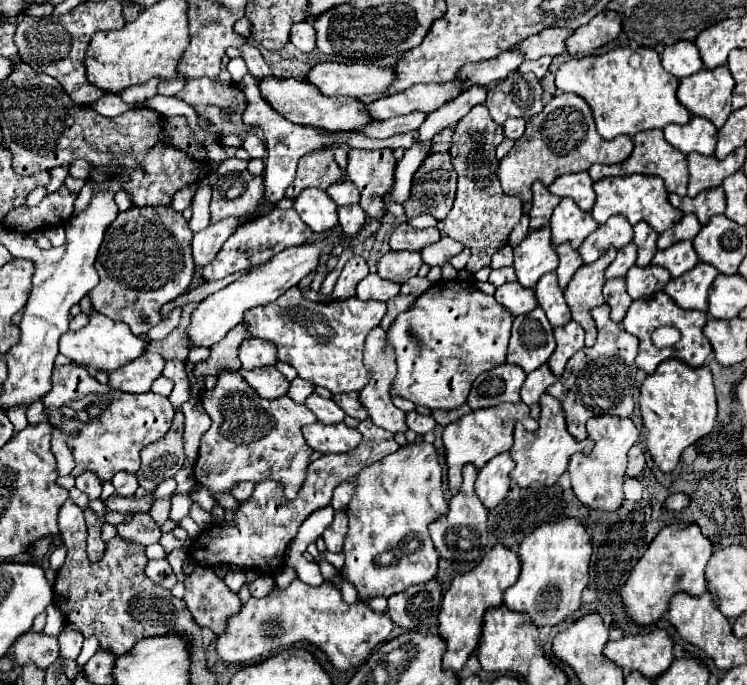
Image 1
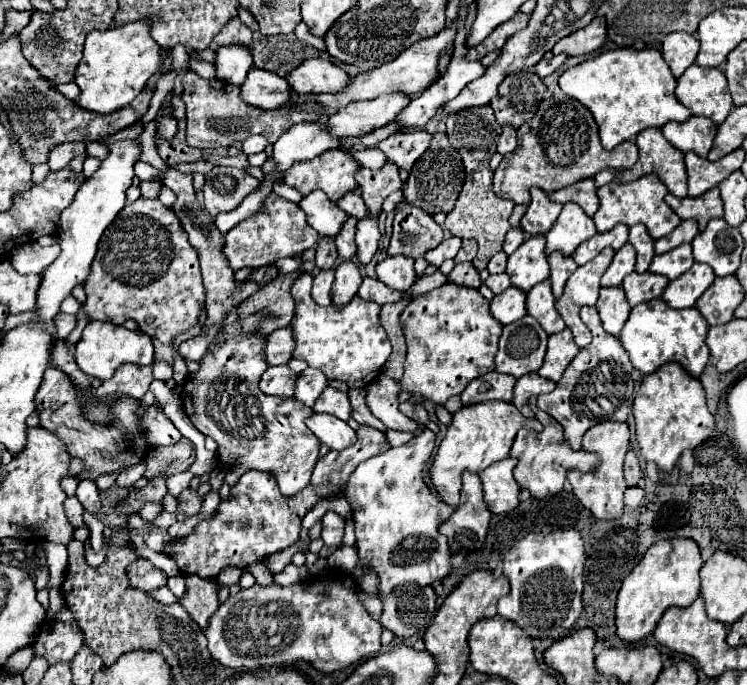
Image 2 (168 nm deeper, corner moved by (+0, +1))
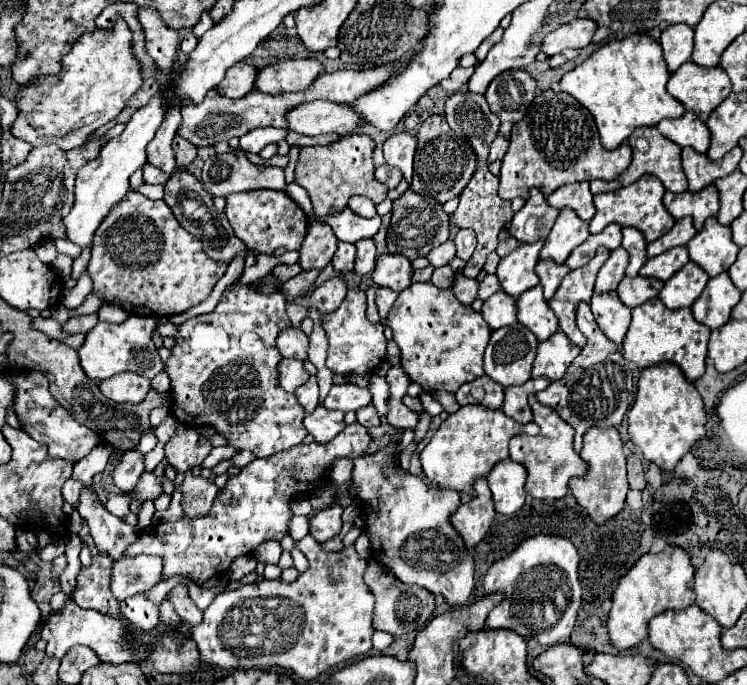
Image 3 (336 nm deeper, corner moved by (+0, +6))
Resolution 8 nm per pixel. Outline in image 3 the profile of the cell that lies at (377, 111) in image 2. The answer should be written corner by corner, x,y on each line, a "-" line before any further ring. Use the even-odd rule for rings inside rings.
324,100
304,102
288,110
286,114
288,128
304,134
304,136
318,136
336,132
340,136
354,132
362,122
346,104
330,104

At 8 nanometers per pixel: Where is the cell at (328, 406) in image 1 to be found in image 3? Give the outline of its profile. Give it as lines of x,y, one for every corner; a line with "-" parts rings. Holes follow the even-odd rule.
346,382
346,384
330,388
330,392
324,400
324,408
350,412
350,410
358,410
362,406
368,406
370,402
372,402
372,394
368,388
360,388
356,384

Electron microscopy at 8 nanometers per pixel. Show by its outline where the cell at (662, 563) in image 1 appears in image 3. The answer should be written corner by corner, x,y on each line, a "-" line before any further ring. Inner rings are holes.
666,546
658,554
646,554
638,564
634,564
628,574
618,582
612,594
612,608
608,614
606,630
610,636
610,644
620,652
638,646
648,636
648,622
666,610
682,610
694,604
692,592
694,568
690,564
690,556
682,552
682,548

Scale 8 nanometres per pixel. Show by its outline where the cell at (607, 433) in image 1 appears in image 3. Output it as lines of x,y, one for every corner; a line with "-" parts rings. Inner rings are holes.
590,428
584,436
584,448
580,452
582,460
588,462
588,472
582,478
570,480
570,492
576,502
588,512
594,524
604,524
606,520
614,518
626,502
628,494
628,480
626,480
626,456
622,450
622,440
616,428

